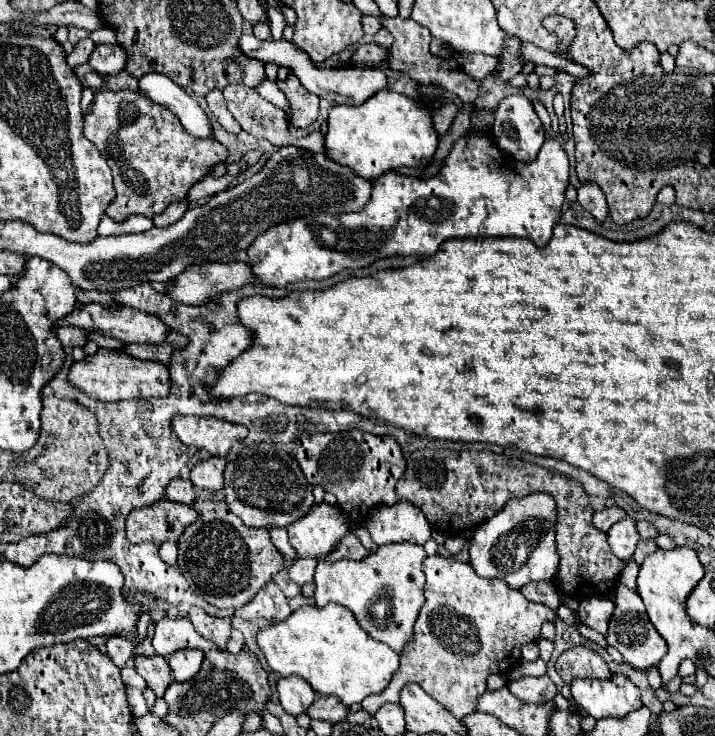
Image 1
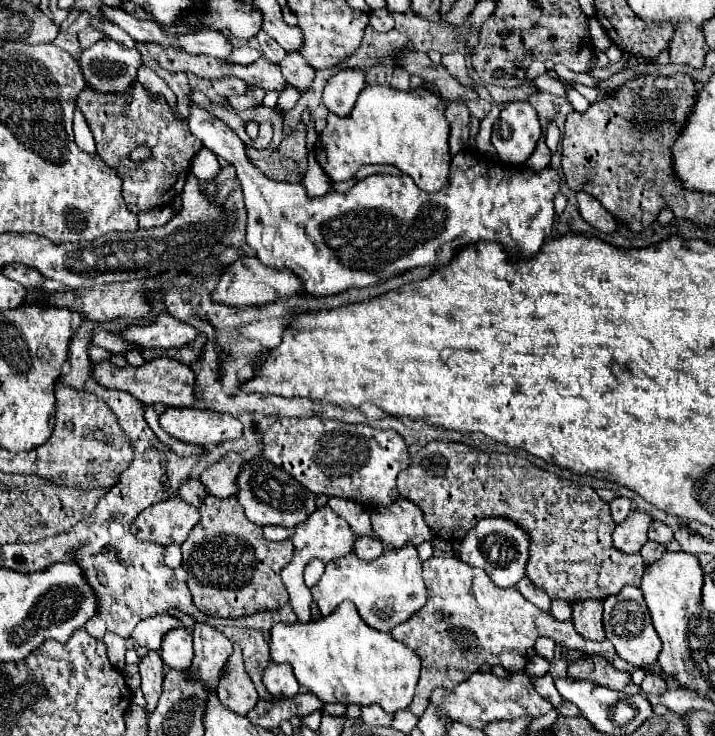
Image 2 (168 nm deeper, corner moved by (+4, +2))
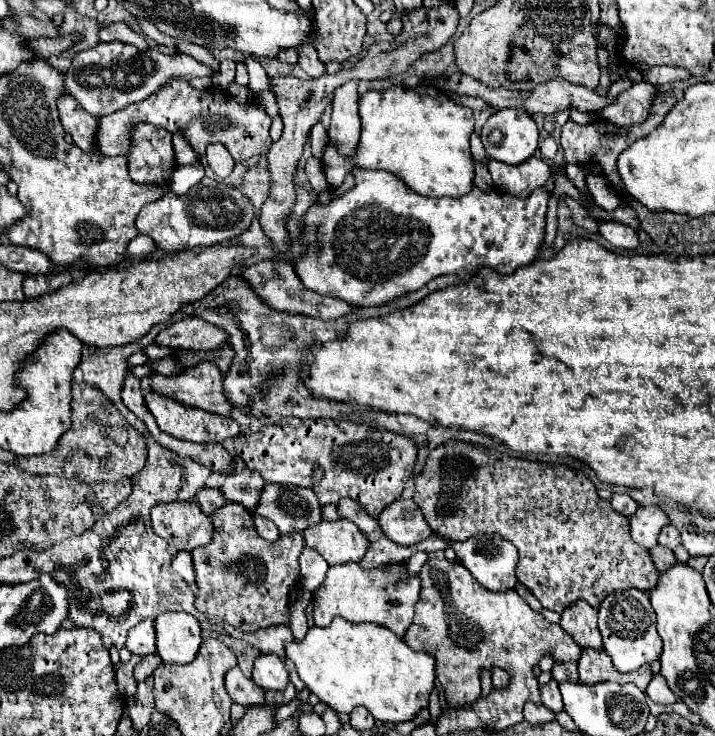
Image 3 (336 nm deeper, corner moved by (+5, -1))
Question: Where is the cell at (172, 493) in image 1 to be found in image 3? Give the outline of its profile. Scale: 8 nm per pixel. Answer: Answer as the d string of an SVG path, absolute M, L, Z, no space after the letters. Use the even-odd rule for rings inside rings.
M203 487L197 493L197 501L207 515L211 515L219 507L223 507L223 503L227 503L227 499L223 499L223 493L219 489L209 489L209 487Z

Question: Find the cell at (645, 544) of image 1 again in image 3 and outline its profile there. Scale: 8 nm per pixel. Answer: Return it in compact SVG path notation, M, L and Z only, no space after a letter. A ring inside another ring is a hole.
M655 545L655 547L651 549L651 557L653 557L655 567L657 567L661 573L665 573L669 567L673 567L673 563L677 563L673 551L671 551L671 549L665 549L665 547L661 547L661 545Z

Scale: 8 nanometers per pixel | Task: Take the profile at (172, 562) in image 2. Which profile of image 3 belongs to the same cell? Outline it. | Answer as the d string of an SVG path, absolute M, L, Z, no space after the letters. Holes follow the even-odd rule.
M179 551L179 553L173 557L173 571L175 571L177 575L181 575L189 585L195 585L195 569L193 569L191 553Z

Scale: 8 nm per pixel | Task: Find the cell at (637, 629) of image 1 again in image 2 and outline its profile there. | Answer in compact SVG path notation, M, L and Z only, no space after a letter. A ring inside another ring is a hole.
M624 586L618 594L612 594L604 600L604 630L606 638L614 644L618 656L634 666L654 666L662 650L662 642L652 626L650 612L642 598L638 586Z

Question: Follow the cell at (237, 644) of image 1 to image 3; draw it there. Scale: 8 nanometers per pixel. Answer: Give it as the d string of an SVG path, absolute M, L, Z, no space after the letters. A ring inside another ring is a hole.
M233 667L231 671L227 671L227 675L225 675L225 687L227 687L231 699L235 703L243 705L245 709L263 703L263 695L265 693L261 693L261 689L253 683L253 679L247 679L239 671L239 667Z

